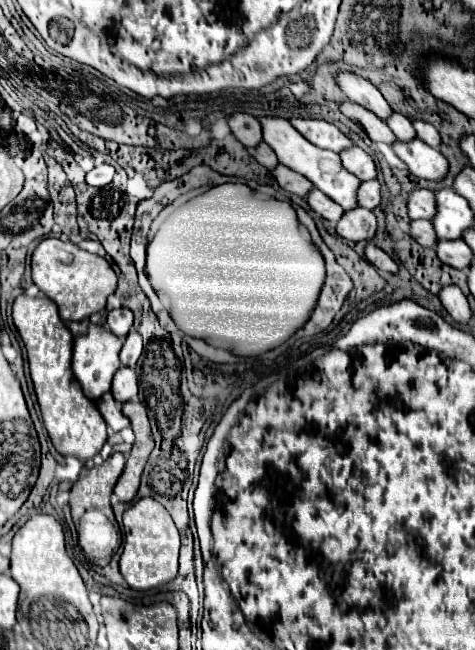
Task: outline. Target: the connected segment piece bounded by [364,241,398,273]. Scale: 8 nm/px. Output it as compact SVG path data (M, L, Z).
M372 241L366 243L364 255L366 255L366 259L368 259L374 267L378 267L378 269L382 269L382 271L388 271L388 273L396 273L396 271L398 271L396 261L394 261L390 255L386 255L380 247L376 247Z

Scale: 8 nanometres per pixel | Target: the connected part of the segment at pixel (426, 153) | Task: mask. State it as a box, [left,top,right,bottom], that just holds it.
[392,139,448,181]

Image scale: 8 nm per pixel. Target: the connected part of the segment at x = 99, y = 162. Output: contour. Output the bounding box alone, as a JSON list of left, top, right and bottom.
[85,147,127,187]

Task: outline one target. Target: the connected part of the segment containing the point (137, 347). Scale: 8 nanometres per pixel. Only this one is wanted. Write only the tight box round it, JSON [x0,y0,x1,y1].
[120,331,142,367]

